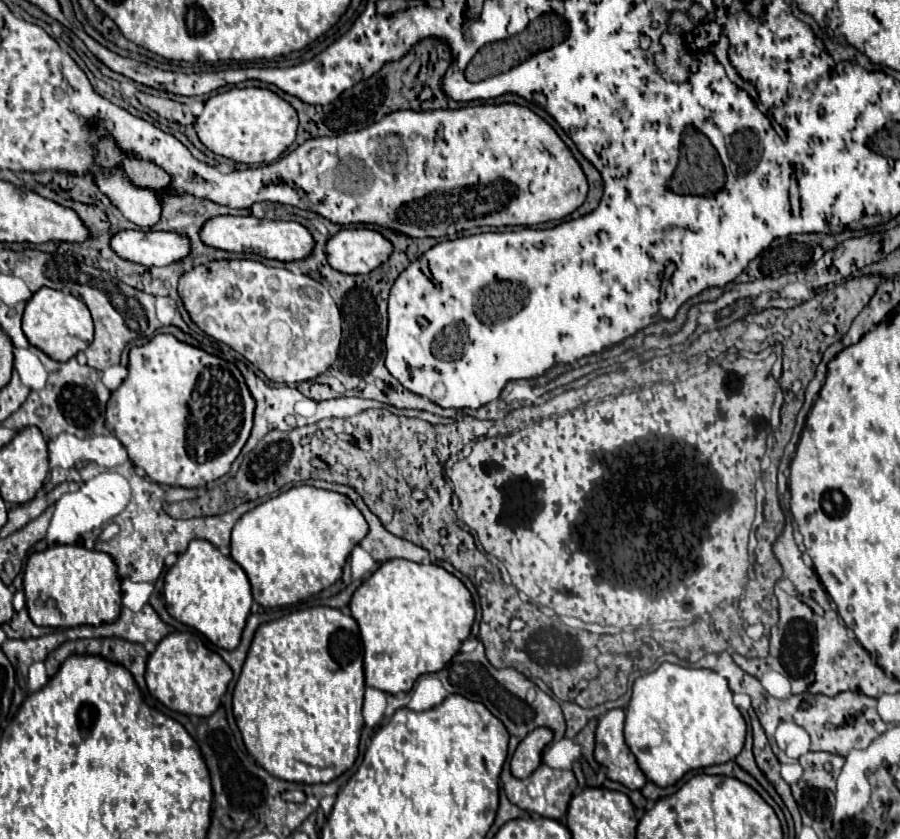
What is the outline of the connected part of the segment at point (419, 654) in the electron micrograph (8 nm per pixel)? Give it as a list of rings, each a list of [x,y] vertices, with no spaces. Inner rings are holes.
[[[402,558],[384,562],[350,600],[350,614],[358,622],[364,644],[364,680],[366,686],[388,694],[408,692],[418,676],[438,672],[460,650],[460,644],[470,636],[474,622],[474,602],[468,588],[450,572],[436,564],[418,564]]]

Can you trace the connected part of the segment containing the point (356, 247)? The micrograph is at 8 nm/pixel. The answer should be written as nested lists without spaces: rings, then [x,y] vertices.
[[[342,228],[326,246],[328,264],[342,274],[368,274],[390,256],[390,242],[374,230]]]

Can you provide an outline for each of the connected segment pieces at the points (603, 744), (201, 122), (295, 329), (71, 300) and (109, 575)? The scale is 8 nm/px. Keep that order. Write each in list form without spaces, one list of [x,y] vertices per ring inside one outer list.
[[[610,710],[600,716],[594,736],[594,760],[606,770],[606,778],[630,790],[640,790],[646,784],[646,776],[624,742],[624,710]]]
[[[232,88],[208,98],[194,126],[210,152],[232,162],[270,164],[294,142],[298,116],[286,100],[266,88]]]
[[[214,260],[182,274],[178,280],[178,294],[180,292],[190,320],[200,330],[242,354],[276,384],[314,380],[324,374],[338,356],[342,334],[340,310],[328,290],[310,276],[292,274],[286,268],[266,266],[258,260]]]
[[[40,288],[26,302],[22,330],[32,346],[40,348],[52,360],[58,360],[58,362],[66,362],[72,356],[76,356],[76,352],[86,350],[94,338],[94,326],[92,326],[88,306],[80,298],[60,290],[52,290],[52,288]]]
[[[54,544],[28,558],[24,570],[26,610],[36,626],[74,628],[74,626],[102,626],[116,622],[122,610],[120,578],[114,560],[80,544]]]

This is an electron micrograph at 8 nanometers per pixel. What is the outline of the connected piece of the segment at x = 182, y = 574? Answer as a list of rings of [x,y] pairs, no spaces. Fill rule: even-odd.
[[[192,540],[188,550],[164,576],[164,600],[168,614],[178,622],[196,628],[210,644],[234,650],[240,642],[252,606],[252,592],[246,572],[208,540]]]

